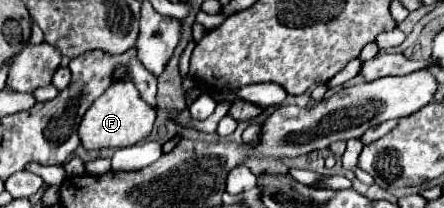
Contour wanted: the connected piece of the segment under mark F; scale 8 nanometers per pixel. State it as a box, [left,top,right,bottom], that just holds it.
[79,82,157,150]

